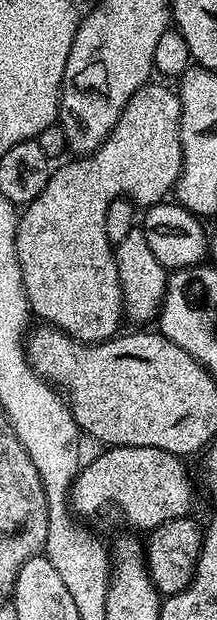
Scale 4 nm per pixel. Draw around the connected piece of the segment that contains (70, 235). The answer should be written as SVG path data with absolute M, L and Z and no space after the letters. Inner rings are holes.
M147 83L144 87L140 87L140 91L136 91L136 95L132 95L132 99L128 99L128 103L124 107L124 111L120 115L116 127L108 135L108 139L104 139L104 143L98 150L94 153L75 156L73 159L70 159L74 161L67 160L65 163L62 163L67 163L67 165L62 165L59 169L57 166L57 168L51 172L48 183L44 187L44 191L40 191L40 195L36 195L36 199L21 210L18 218L16 251L18 252L18 262L20 263L20 271L22 272L24 291L26 292L26 298L30 304L33 316L41 319L47 325L54 325L57 329L63 329L67 335L83 343L97 343L99 341L110 340L111 337L119 332L118 324L124 321L120 275L118 274L118 264L114 258L115 246L110 244L108 235L104 231L104 219L108 215L108 207L119 199L129 199L138 207L149 207L159 204L159 202L165 198L162 196L166 193L166 189L162 185L170 185L170 187L177 186L178 177L182 173L182 144L180 143L182 99L175 90L173 93L168 86L154 84L155 83Z

